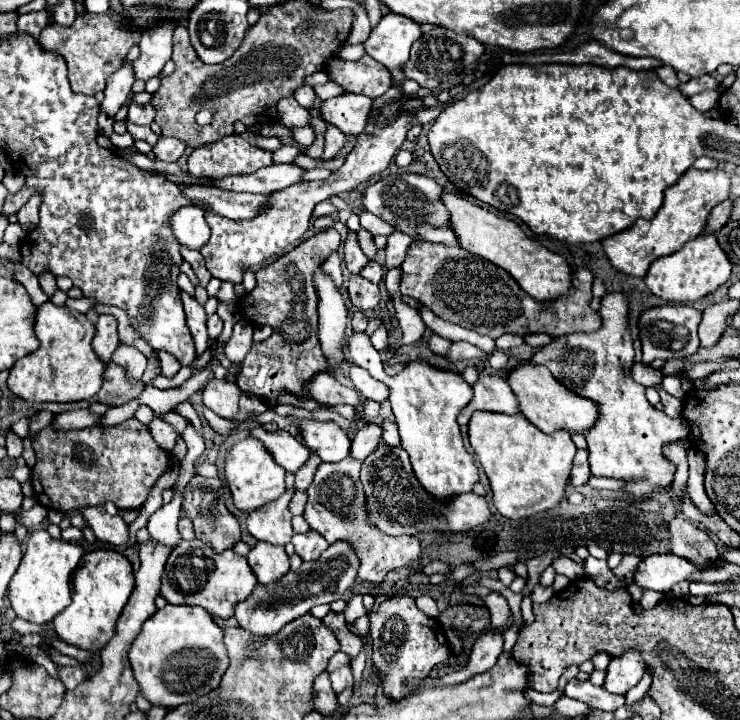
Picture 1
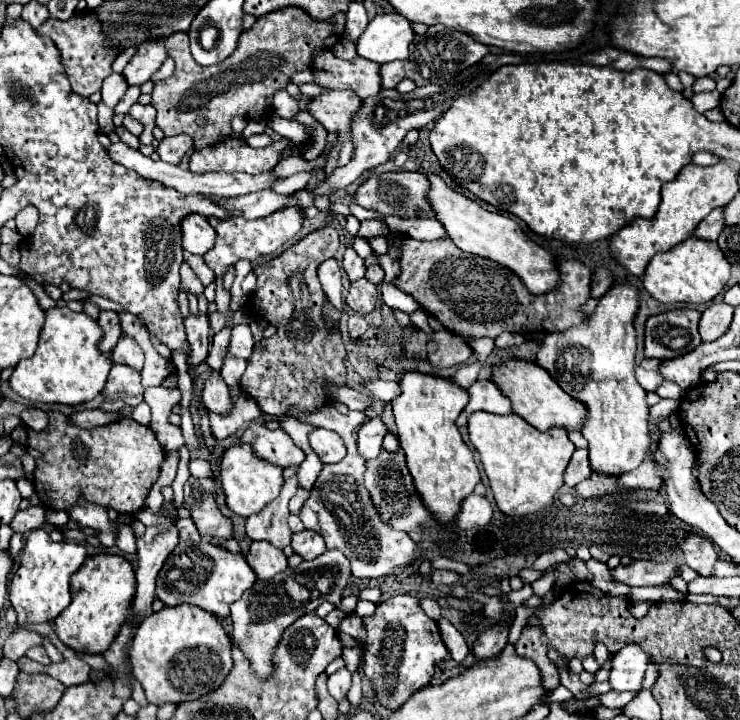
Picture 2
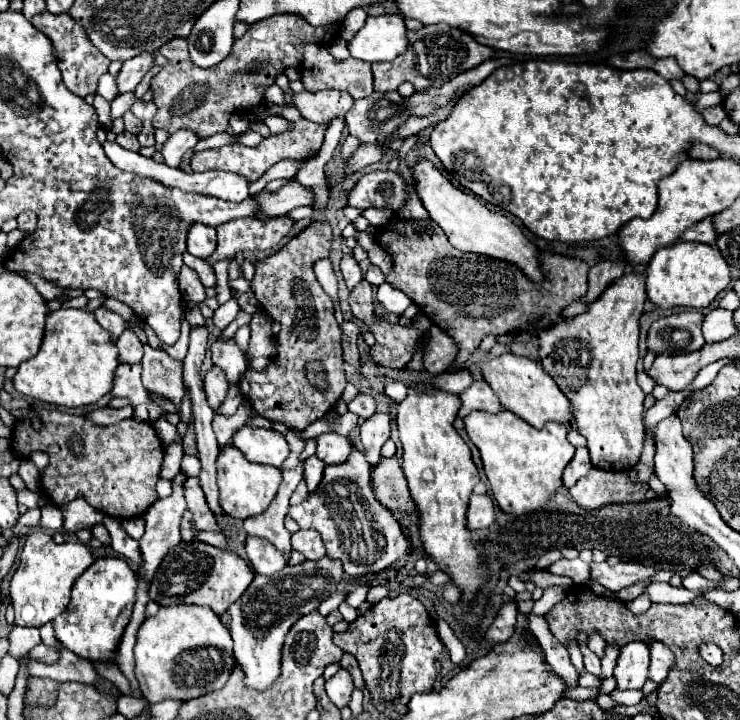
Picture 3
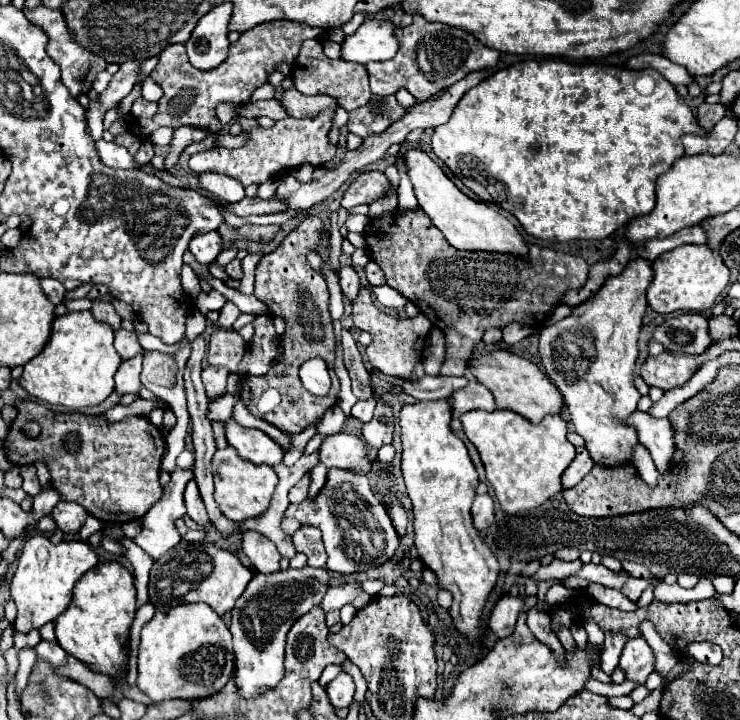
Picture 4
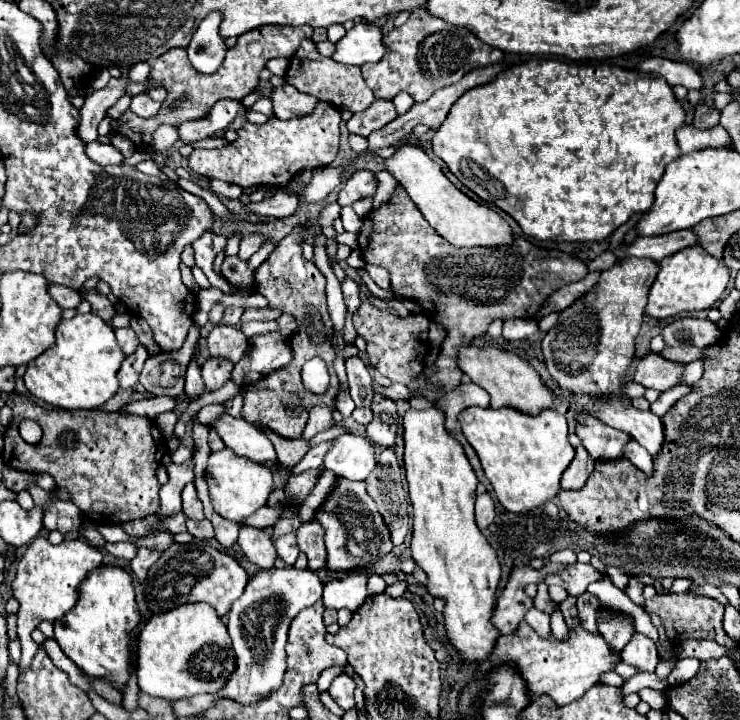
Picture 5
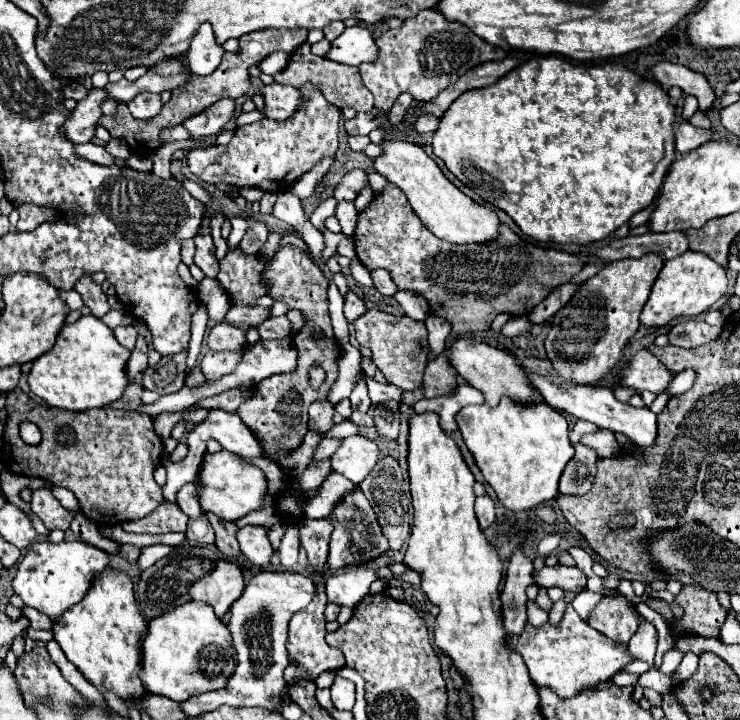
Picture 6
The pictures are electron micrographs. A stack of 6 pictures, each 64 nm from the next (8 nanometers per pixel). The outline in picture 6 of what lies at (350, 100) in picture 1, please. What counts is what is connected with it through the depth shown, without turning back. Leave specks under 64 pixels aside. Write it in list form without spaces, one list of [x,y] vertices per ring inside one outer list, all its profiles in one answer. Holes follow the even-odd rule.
[[[268,84],[262,88],[262,98],[262,114],[272,120],[284,120],[286,116],[292,116],[292,110],[296,110],[296,104],[300,104],[300,90],[292,86]]]

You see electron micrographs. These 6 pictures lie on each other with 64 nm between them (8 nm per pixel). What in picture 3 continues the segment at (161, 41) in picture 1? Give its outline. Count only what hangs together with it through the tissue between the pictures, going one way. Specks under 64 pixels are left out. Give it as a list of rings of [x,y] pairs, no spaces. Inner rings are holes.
[[[144,54],[144,56],[130,58],[128,62],[122,64],[122,68],[120,68],[118,76],[116,76],[118,96],[120,94],[126,94],[126,92],[132,92],[140,84],[142,76],[152,68],[152,60],[154,60],[154,56]]]

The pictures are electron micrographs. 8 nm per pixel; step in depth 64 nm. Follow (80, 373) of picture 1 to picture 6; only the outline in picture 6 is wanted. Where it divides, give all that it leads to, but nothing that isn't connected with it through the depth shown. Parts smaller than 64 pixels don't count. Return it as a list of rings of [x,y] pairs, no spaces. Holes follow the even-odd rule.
[[[82,316],[74,324],[66,324],[54,348],[42,354],[28,376],[30,390],[54,408],[86,412],[90,408],[106,408],[122,398],[130,384],[126,376],[130,352],[118,344],[112,330],[96,316]]]

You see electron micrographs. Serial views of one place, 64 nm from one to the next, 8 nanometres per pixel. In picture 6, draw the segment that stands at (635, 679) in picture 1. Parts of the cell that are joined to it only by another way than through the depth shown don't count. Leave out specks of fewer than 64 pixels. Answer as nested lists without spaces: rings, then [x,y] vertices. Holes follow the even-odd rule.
[[[644,620],[638,626],[632,640],[628,642],[628,650],[636,660],[644,660],[652,666],[654,664],[654,654],[656,654],[656,642],[658,642],[656,628],[648,620]]]

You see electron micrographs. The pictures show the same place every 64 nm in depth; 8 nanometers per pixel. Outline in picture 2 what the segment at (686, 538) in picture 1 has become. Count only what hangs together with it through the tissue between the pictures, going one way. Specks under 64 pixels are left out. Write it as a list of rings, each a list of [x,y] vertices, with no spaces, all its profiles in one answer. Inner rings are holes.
[[[690,534],[688,540],[682,544],[682,552],[688,566],[694,568],[700,576],[714,576],[714,562],[718,556],[710,540],[702,540],[700,536]]]

